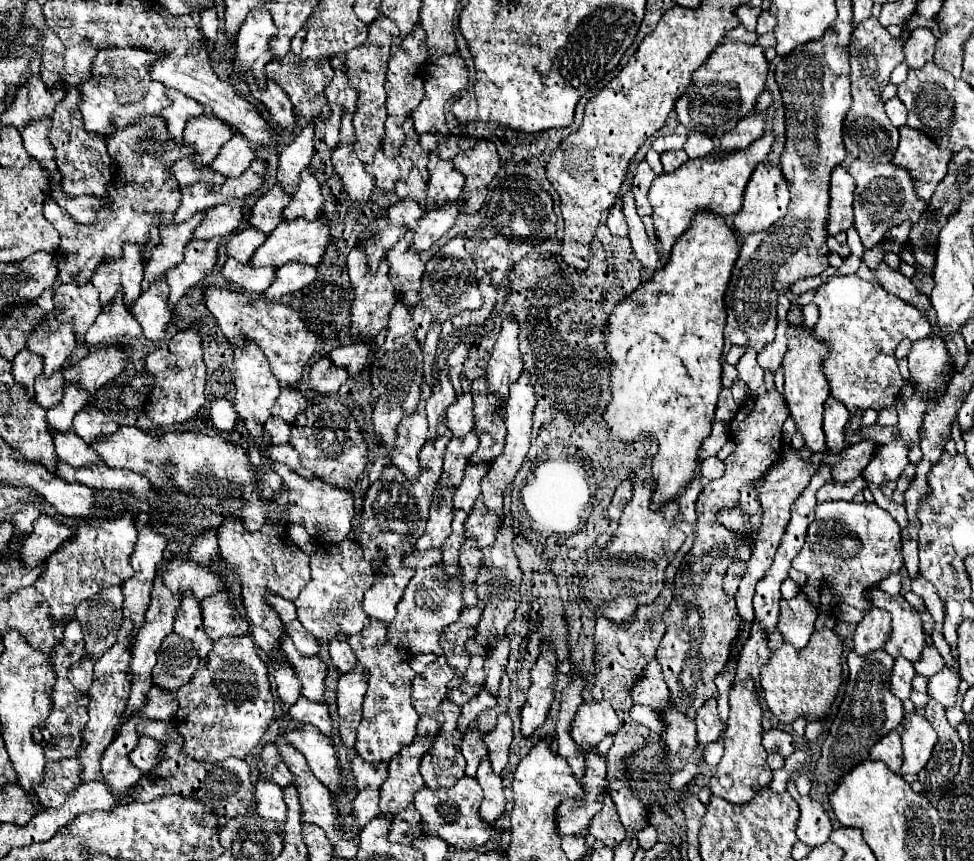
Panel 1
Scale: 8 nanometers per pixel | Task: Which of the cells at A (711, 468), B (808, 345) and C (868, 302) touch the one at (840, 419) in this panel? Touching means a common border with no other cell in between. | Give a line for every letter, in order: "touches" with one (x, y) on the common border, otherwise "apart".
A: apart
B: touches (822, 424)
C: touches (842, 402)

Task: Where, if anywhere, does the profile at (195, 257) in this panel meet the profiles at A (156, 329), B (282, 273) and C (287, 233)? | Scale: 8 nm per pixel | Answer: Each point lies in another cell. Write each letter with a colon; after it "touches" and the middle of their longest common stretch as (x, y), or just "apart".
A: touches (167, 296)
B: apart
C: apart

